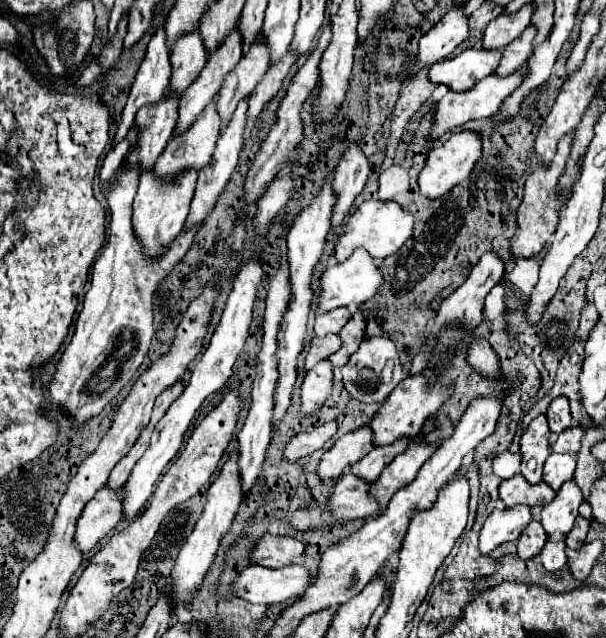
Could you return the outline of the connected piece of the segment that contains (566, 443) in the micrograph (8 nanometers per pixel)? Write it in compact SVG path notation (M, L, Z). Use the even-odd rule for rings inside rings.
M570 426L568 430L564 430L558 438L556 438L556 442L554 442L554 446L552 446L552 452L566 452L566 454L572 454L572 456L576 456L578 452L580 452L580 442L582 442L582 436L584 436L584 430L580 428L580 426Z

